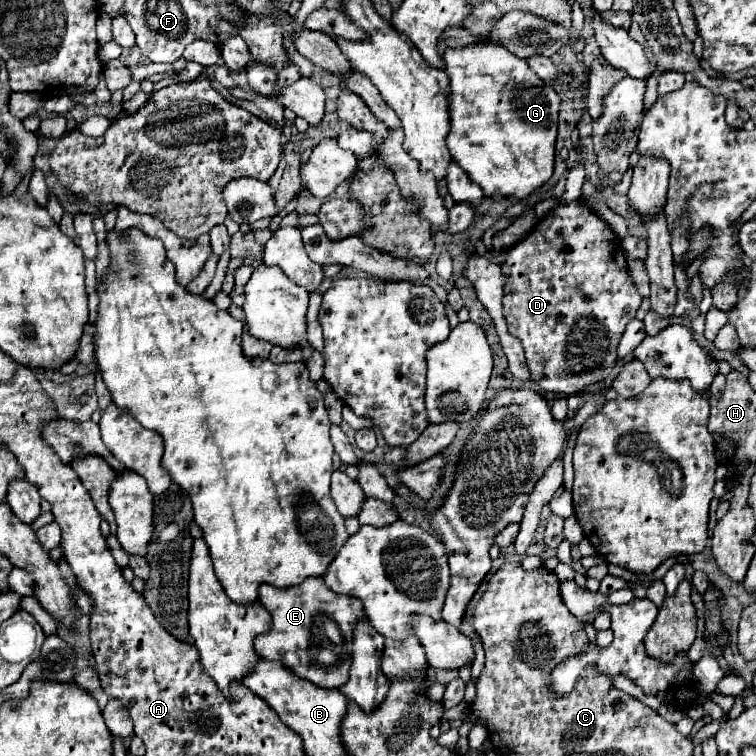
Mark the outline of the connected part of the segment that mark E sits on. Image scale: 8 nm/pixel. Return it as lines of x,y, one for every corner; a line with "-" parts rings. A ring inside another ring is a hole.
308,577
306,581
302,581
302,585
296,585
290,589
260,585
258,599
272,615
270,631
254,639
254,649
260,657
282,661
298,677
304,677
306,681
326,689
342,687
348,681
350,655
352,655
352,647
350,647
352,629
364,611
362,601
358,601
358,597
350,595
350,599
340,599
338,593
334,593
324,585
322,577
-
326,617
338,625
342,641
332,641
326,635
324,631

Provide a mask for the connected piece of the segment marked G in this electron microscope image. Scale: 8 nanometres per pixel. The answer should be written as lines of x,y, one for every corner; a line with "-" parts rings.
478,41
446,49
444,61
444,71
450,79
450,133
446,137
446,145
452,159
476,185
482,187
484,195
516,199
528,197
552,177
560,95
532,73
526,59
516,57
496,41

